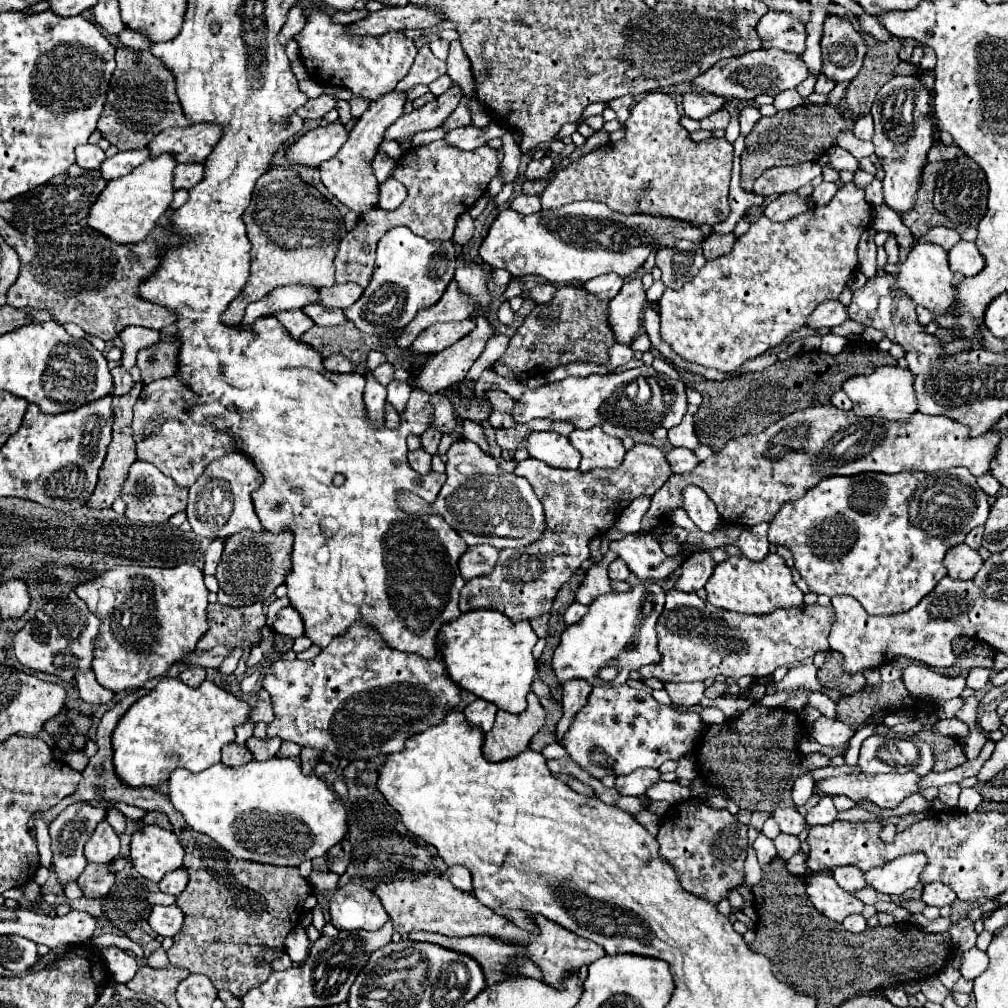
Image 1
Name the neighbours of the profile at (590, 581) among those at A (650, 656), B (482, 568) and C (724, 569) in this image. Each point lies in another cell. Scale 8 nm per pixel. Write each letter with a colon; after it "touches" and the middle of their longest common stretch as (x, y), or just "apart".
A: touches (599, 596)
B: apart
C: apart

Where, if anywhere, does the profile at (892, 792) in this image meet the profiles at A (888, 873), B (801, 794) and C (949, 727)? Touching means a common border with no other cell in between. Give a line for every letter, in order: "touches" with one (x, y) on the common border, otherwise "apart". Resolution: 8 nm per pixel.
A: apart
B: touches (812, 788)
C: apart

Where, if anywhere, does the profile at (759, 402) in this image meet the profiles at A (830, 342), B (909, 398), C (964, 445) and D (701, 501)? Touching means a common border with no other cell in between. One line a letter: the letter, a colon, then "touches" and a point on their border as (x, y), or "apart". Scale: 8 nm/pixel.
A: touches (836, 353)
B: touches (867, 374)
C: touches (773, 422)
D: apart

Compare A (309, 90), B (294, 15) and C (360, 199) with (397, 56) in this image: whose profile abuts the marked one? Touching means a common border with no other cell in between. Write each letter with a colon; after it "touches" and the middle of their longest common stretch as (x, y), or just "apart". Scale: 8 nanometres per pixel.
A: touches (315, 82)
B: touches (301, 30)
C: touches (383, 93)

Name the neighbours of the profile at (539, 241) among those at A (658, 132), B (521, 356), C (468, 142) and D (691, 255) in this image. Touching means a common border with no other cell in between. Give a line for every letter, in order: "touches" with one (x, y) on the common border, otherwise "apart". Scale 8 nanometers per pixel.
A: touches (612, 209)
B: touches (570, 284)
C: apart
D: touches (677, 242)

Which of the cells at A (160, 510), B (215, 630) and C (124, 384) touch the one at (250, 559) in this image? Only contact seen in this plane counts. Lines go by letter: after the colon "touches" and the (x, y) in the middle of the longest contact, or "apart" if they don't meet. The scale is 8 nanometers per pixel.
A: apart
B: touches (237, 606)
C: apart

